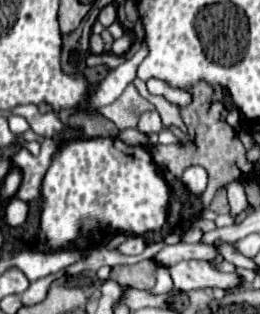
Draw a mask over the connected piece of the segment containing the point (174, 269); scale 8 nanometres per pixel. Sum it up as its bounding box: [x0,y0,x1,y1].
[168,260,238,292]

